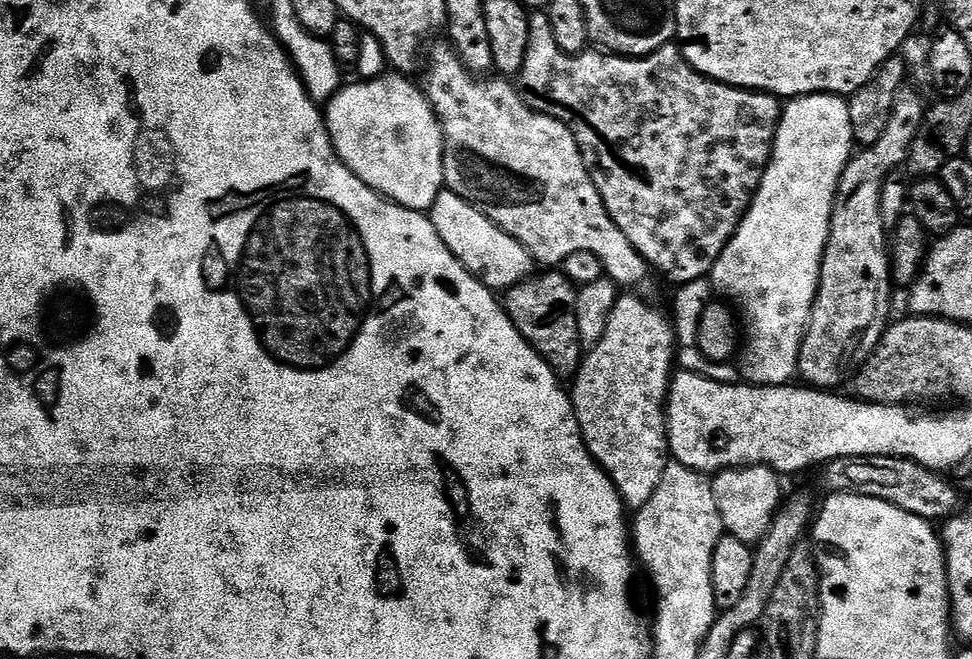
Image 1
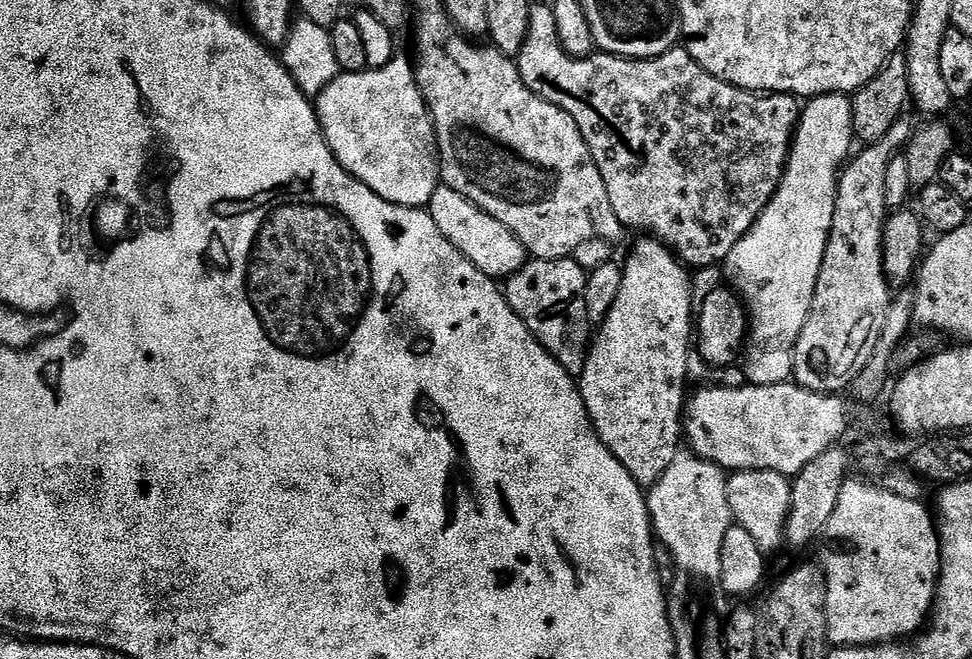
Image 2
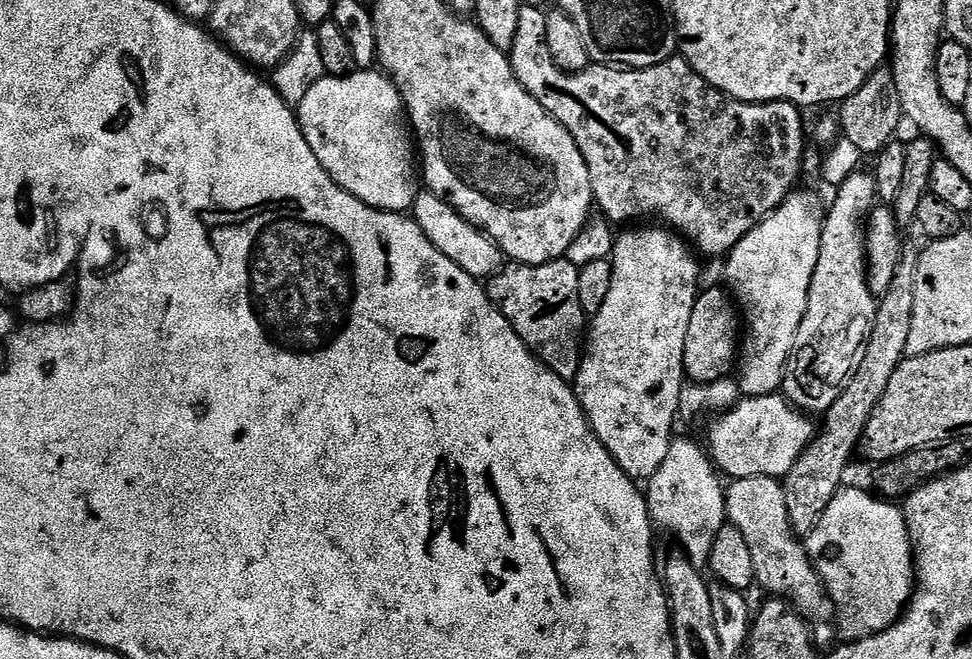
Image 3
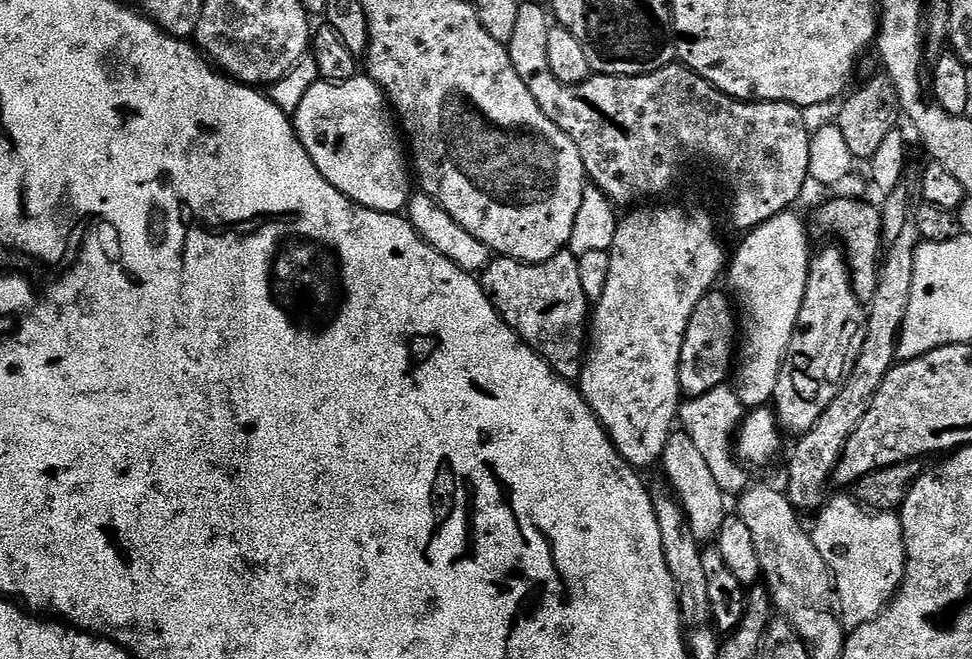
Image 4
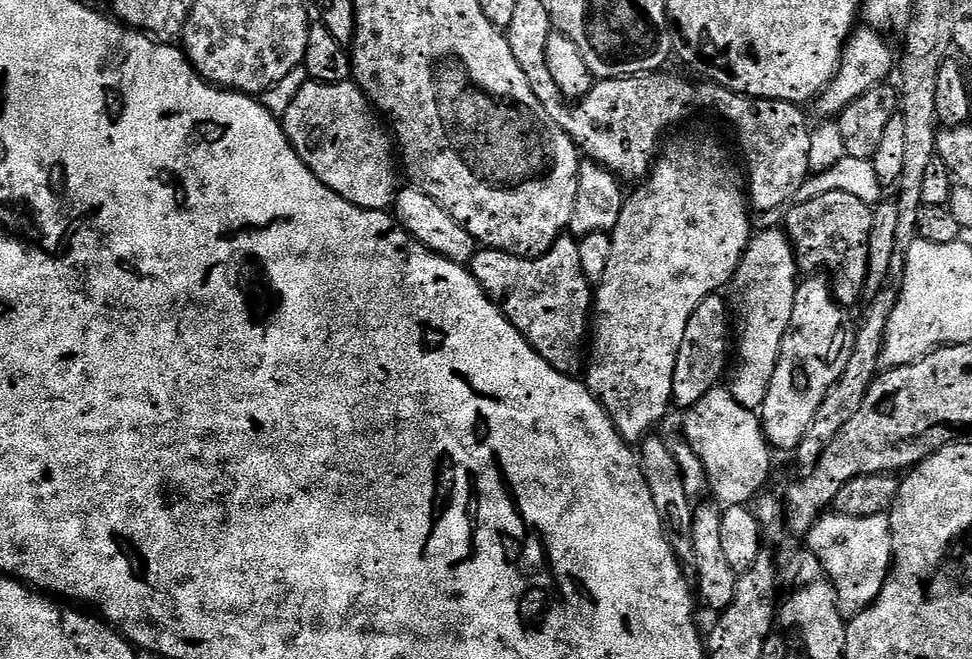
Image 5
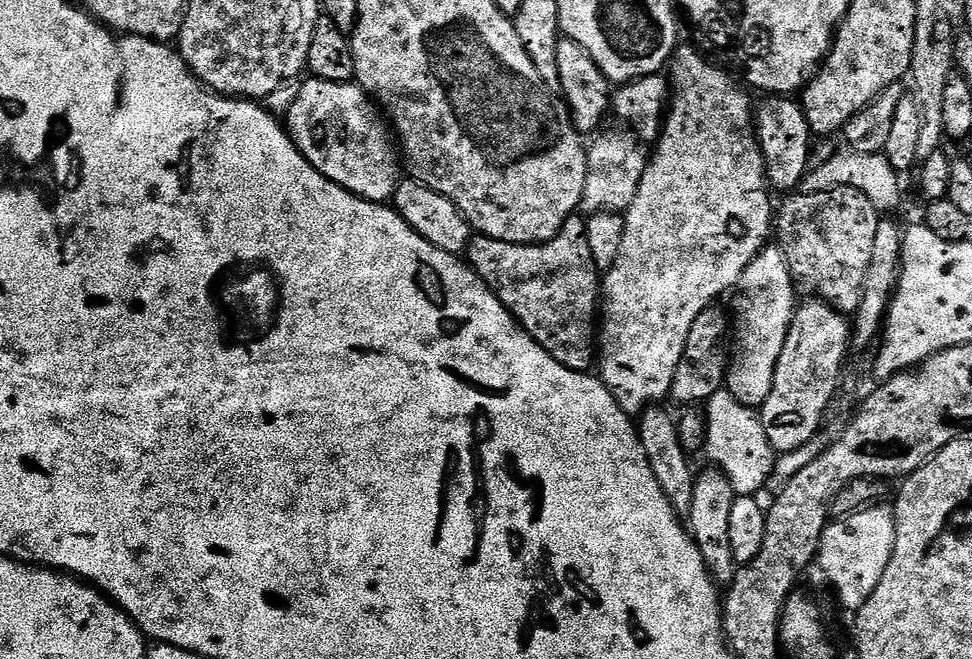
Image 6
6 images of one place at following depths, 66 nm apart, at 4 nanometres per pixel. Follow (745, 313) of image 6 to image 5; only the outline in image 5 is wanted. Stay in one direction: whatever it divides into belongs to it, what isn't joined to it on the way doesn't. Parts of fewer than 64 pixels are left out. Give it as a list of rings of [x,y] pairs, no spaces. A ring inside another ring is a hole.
[[[783,231],[764,232],[761,236],[759,233],[744,252],[740,268],[734,277],[734,284],[740,287],[740,296],[744,301],[740,304],[741,324],[740,332],[738,324],[738,351],[735,353],[734,367],[730,372],[730,380],[732,376],[730,391],[733,398],[742,406],[760,410],[763,409],[764,399],[770,390],[770,382],[774,378],[774,370],[780,361],[784,338],[792,328],[792,311],[798,287],[798,265],[794,247],[788,236]]]

